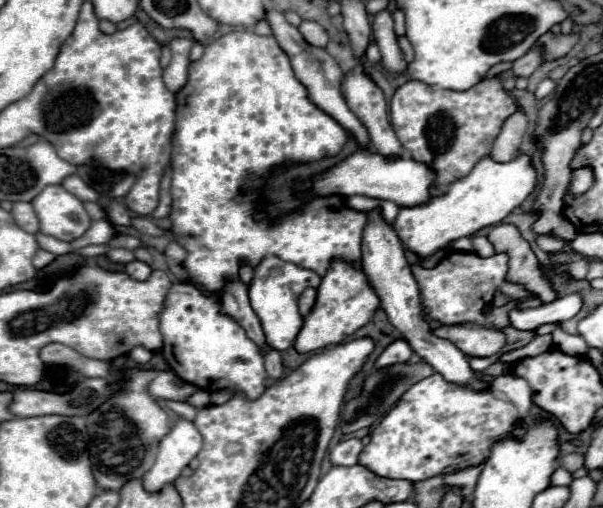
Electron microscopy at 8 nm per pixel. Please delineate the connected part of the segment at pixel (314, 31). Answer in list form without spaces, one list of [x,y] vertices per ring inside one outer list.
[[[309,20],[301,22],[299,32],[301,32],[301,36],[303,36],[311,46],[321,46],[321,48],[323,48],[323,46],[327,44],[327,40],[329,40],[329,34],[327,34],[325,28],[323,28],[321,24],[317,24],[317,22],[309,22]]]

